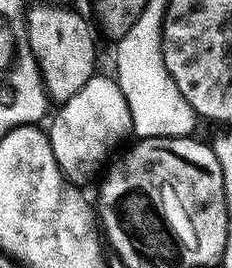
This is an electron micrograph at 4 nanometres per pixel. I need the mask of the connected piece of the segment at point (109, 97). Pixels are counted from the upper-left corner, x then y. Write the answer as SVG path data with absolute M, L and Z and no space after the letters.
M92 76L69 101L63 102L57 109L60 110L57 111L52 126L47 126L46 132L54 151L54 159L58 159L58 167L73 183L88 181L96 172L99 174L109 160L108 152L124 136L132 133L130 107L115 79L99 81L99 76Z

